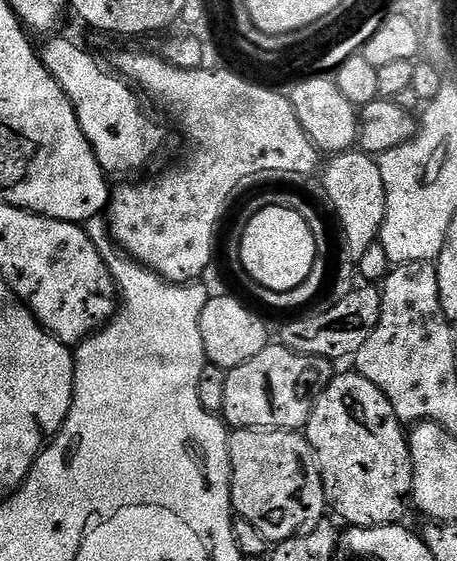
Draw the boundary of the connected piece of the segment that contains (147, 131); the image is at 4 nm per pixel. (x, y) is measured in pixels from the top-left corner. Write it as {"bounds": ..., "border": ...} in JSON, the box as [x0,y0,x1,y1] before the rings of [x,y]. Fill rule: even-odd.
{"bounds":[41,37,163,177],"border":[[[51,37],[41,47],[45,69],[61,85],[65,97],[73,105],[73,113],[81,125],[81,133],[89,141],[99,162],[99,168],[108,176],[135,177],[147,167],[147,162],[163,147],[163,127],[147,115],[139,104],[140,92],[118,71],[107,67],[95,55],[78,47],[71,39]],[[139,94],[139,95],[138,95]]]}

